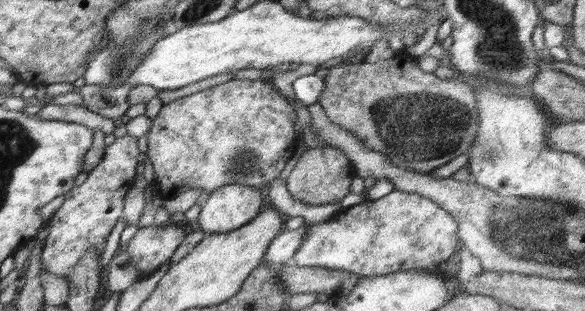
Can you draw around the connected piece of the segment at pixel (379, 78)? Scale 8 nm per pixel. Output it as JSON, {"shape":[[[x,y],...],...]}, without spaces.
{"shape":[[[405,52],[376,63],[365,62],[361,57],[336,62],[328,65],[328,75],[323,79],[326,88],[317,103],[322,105],[327,117],[355,134],[368,148],[383,154],[394,166],[430,174],[464,154],[477,135],[479,112],[474,88],[469,82],[460,81],[460,78],[440,79],[434,73],[424,72],[418,65],[418,58]]]}

